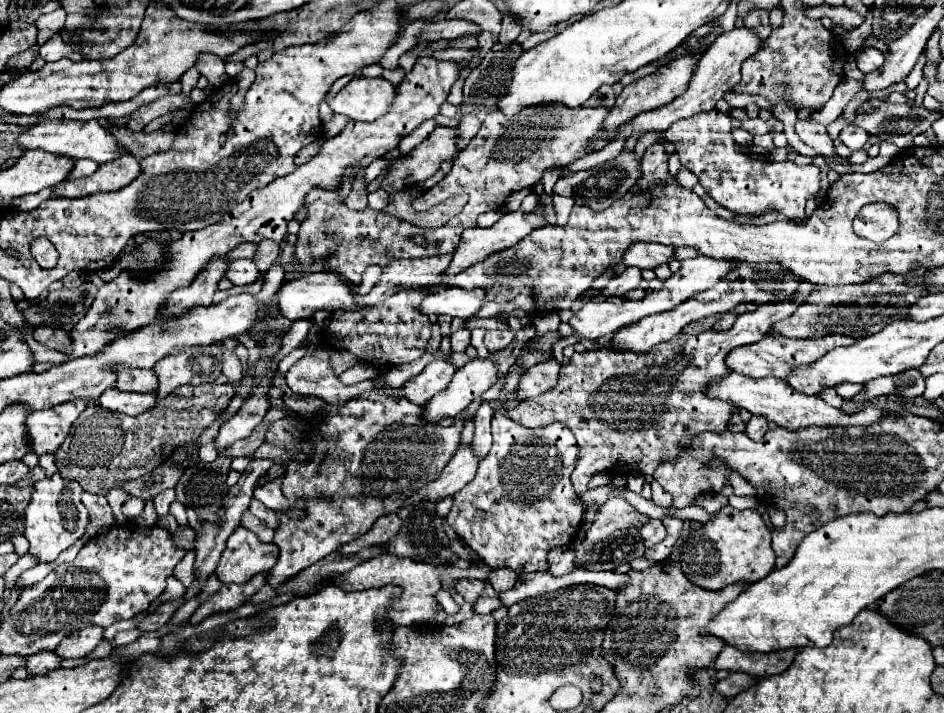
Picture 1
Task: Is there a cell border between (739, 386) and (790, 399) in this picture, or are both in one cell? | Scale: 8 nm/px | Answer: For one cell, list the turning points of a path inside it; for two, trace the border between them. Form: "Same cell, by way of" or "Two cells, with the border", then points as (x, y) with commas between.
Same cell, by way of (775, 404)

